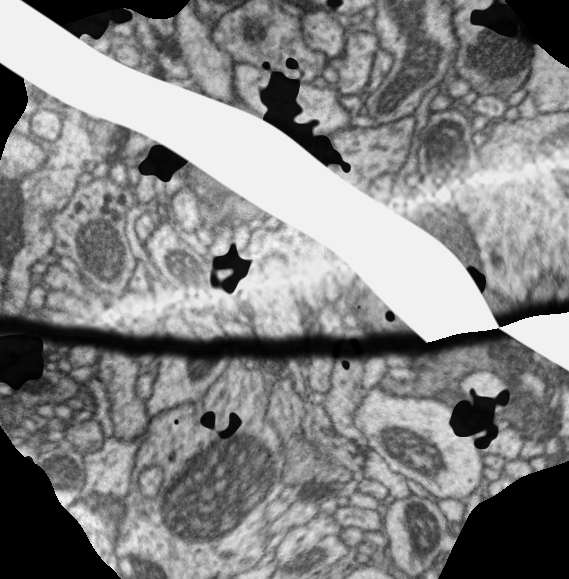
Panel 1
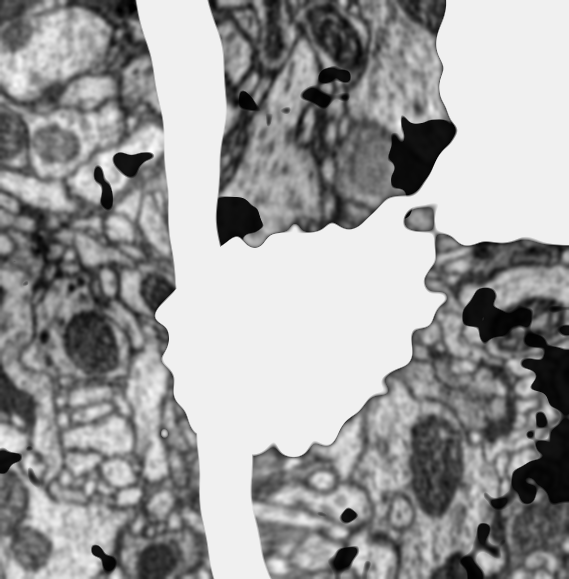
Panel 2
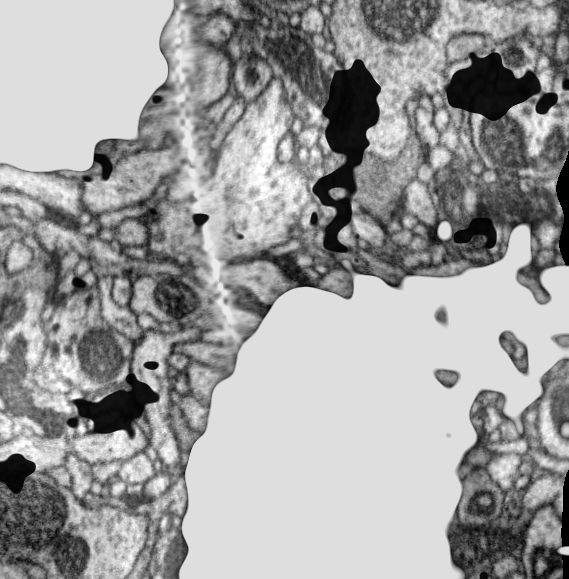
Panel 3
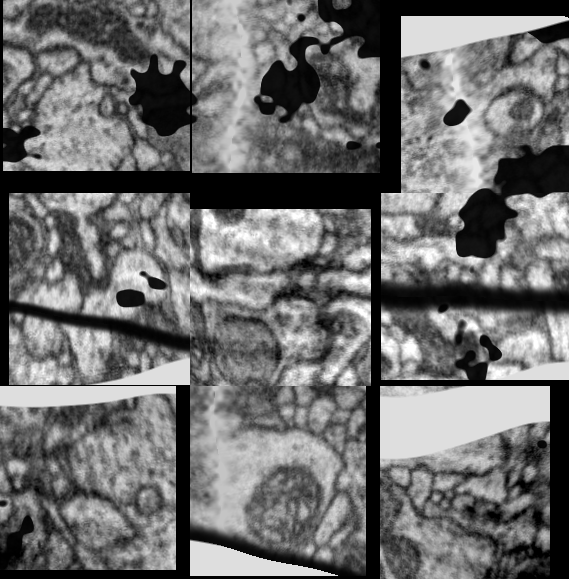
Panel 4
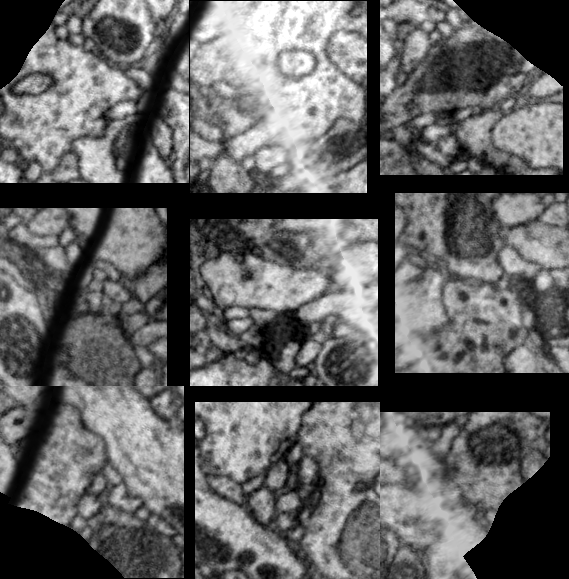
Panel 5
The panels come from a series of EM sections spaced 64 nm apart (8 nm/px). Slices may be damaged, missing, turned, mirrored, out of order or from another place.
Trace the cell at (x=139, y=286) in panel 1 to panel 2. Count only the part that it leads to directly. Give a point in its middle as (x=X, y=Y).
(x=116, y=310)

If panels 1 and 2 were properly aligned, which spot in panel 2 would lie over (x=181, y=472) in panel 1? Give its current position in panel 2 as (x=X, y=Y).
(x=407, y=477)

